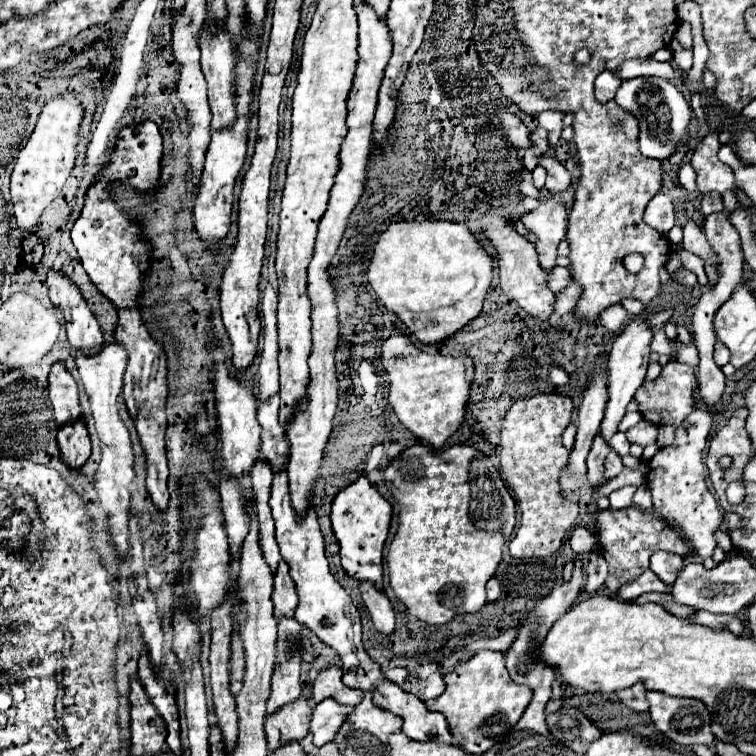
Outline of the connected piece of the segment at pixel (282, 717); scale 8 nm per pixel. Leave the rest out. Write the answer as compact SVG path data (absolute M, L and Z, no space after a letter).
M299 697L297 701L293 701L293 705L285 705L285 709L281 709L281 713L273 713L273 717L267 715L265 733L269 741L269 751L273 753L291 741L301 741L309 733L309 717L311 717L311 707L305 697Z

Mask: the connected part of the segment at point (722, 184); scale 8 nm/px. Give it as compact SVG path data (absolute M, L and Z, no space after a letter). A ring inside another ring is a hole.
M721 127L713 129L707 137L703 137L703 141L697 145L691 159L691 164L697 174L696 185L701 193L709 193L709 191L717 191L723 197L725 209L731 213L737 205L737 197L733 193L733 171L729 165L721 163L717 159L717 151L721 147L719 143L719 131Z

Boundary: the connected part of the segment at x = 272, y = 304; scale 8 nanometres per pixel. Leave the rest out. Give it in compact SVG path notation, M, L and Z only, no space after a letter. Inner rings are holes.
M267 285L261 301L261 321L263 321L263 353L259 361L257 373L257 389L255 395L259 399L267 399L279 393L279 341L277 341L277 293L271 285Z

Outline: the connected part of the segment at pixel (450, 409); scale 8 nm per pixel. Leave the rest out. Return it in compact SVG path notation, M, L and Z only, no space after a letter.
M393 335L383 343L381 361L391 381L389 405L397 413L399 421L415 437L427 441L433 449L441 449L463 423L473 379L473 359L469 355L445 357L439 353L423 353L409 337Z

